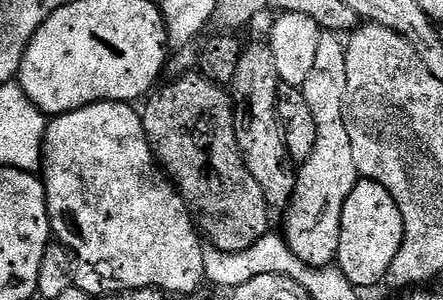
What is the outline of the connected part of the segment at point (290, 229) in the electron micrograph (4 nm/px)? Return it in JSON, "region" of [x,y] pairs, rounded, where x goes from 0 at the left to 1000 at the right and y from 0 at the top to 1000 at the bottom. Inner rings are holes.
{"region":[[[727,117],[720,167],[711,177],[711,220],[702,220],[702,247],[693,247],[684,303],[693,353],[702,353],[702,380],[711,380],[716,457],[702,527],[677,550],[661,657],[650,693],[641,697],[639,783],[648,820],[682,873],[700,893],[738,893],[758,870],[765,833],[774,673],[783,673],[783,647],[792,647],[810,597],[779,403],[783,193],[767,117]]]}

